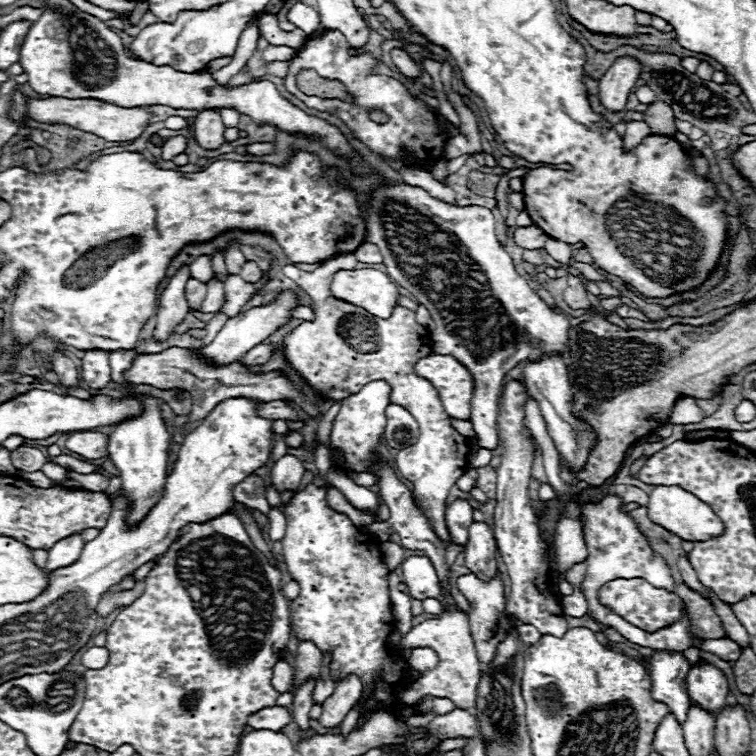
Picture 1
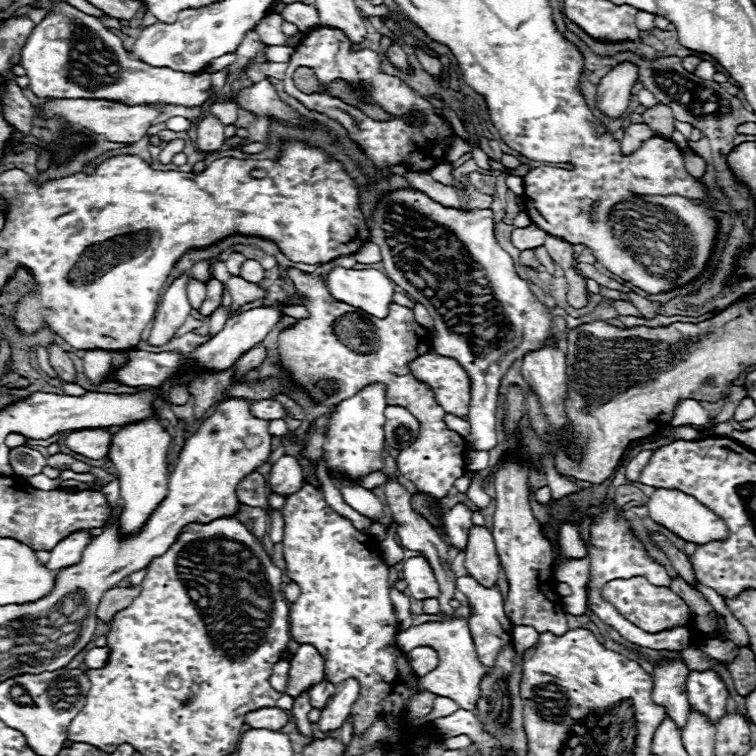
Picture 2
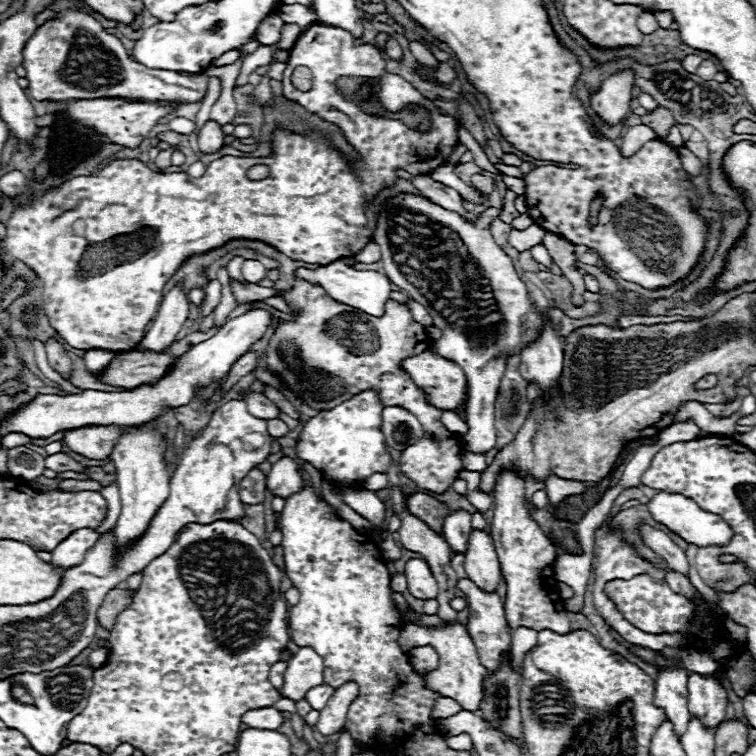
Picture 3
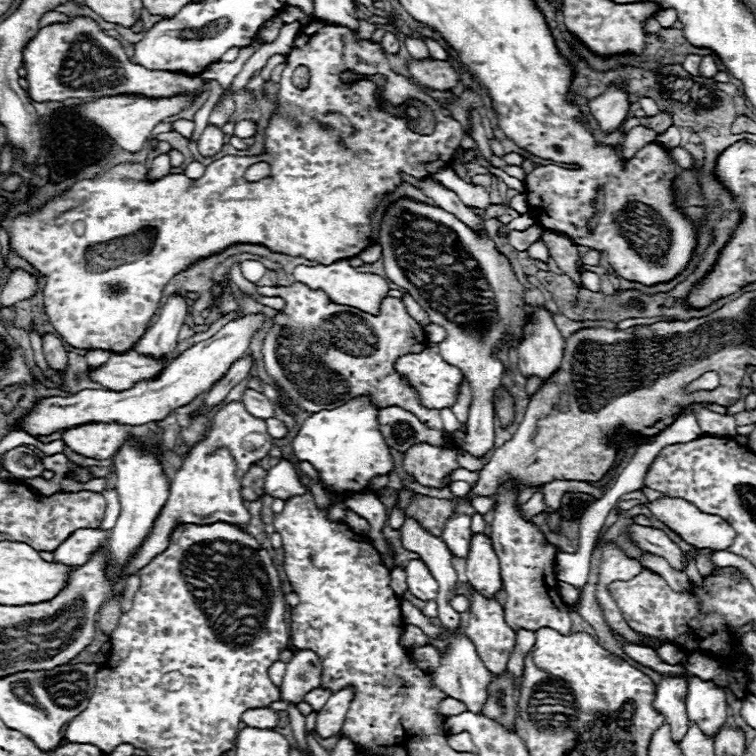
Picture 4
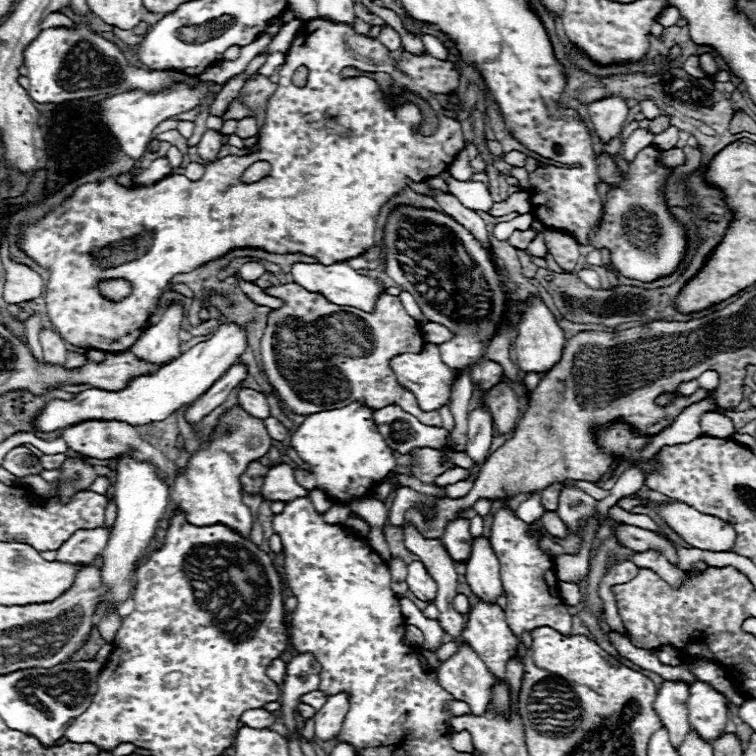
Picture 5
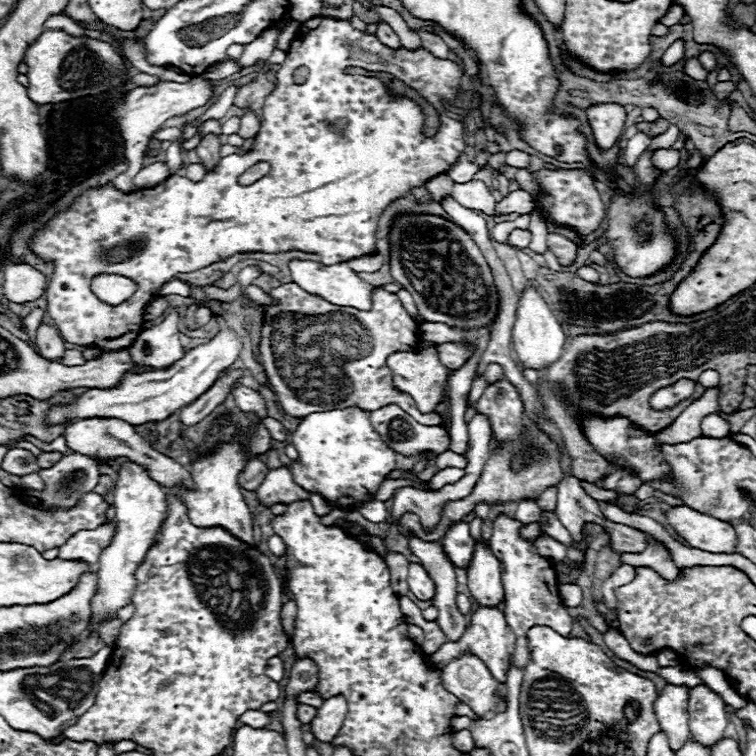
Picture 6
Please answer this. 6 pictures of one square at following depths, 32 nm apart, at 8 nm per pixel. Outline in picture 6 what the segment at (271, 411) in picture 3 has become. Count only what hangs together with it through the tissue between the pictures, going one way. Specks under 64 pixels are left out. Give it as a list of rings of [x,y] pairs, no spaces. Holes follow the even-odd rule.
[[[234,384],[234,388],[230,390],[232,396],[234,396],[234,404],[244,410],[244,412],[256,412],[258,416],[266,418],[266,406],[264,406],[264,398],[252,390],[252,388],[246,388],[242,384]]]

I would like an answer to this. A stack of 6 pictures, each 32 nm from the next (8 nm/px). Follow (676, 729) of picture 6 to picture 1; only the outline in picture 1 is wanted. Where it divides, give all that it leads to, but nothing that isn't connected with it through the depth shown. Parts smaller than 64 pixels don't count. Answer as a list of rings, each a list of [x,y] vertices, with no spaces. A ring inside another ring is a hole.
[[[656,652],[650,660],[650,680],[652,680],[652,696],[654,700],[668,706],[668,712],[682,726],[686,722],[686,714],[690,708],[686,676],[688,662],[682,652]]]

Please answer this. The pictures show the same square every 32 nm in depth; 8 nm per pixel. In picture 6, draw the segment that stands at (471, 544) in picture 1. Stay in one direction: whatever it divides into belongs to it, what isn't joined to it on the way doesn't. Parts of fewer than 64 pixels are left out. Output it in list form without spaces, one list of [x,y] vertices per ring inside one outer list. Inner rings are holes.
[[[476,544],[474,558],[468,568],[468,588],[476,604],[482,604],[486,608],[498,608],[504,600],[500,562],[482,544]]]

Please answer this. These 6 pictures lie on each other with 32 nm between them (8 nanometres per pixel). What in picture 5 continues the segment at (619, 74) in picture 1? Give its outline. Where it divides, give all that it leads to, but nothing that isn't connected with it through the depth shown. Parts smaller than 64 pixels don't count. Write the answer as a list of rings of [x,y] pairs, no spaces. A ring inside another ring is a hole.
[[[620,98],[600,100],[588,106],[588,116],[602,144],[610,144],[610,140],[622,132],[626,114],[628,114],[628,106]]]

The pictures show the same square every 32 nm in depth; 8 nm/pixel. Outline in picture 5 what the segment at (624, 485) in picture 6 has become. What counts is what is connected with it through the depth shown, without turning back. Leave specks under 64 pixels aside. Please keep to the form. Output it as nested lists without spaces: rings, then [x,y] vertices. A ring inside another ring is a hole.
[[[636,466],[626,468],[626,470],[624,470],[624,474],[618,478],[616,486],[610,490],[610,492],[612,492],[612,496],[608,496],[608,498],[604,498],[604,500],[600,500],[600,502],[598,502],[598,506],[596,506],[596,508],[598,508],[600,516],[602,516],[602,518],[606,518],[606,510],[608,510],[610,506],[614,506],[622,496],[630,496],[630,494],[638,492],[642,486],[644,486],[642,470],[640,470],[640,468],[636,468]]]

